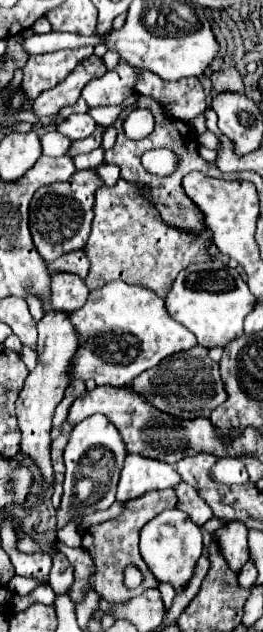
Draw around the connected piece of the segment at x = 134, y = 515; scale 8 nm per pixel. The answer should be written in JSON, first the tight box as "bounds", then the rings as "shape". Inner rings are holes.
{"bounds":[85,488,177,603],"shape":[[[171,488],[169,490],[151,490],[143,498],[129,500],[119,518],[107,520],[103,524],[87,528],[87,532],[85,532],[85,550],[91,554],[91,558],[95,562],[95,573],[91,576],[89,583],[100,597],[109,602],[123,603],[141,595],[147,589],[158,588],[159,582],[156,578],[153,578],[151,570],[147,570],[145,562],[139,554],[139,530],[145,522],[149,522],[159,512],[163,512],[167,508],[175,508],[175,506],[177,506],[175,490],[171,490]],[[127,564],[137,564],[139,570],[143,572],[143,581],[135,589],[127,589],[123,582],[123,570],[125,570]]]}

